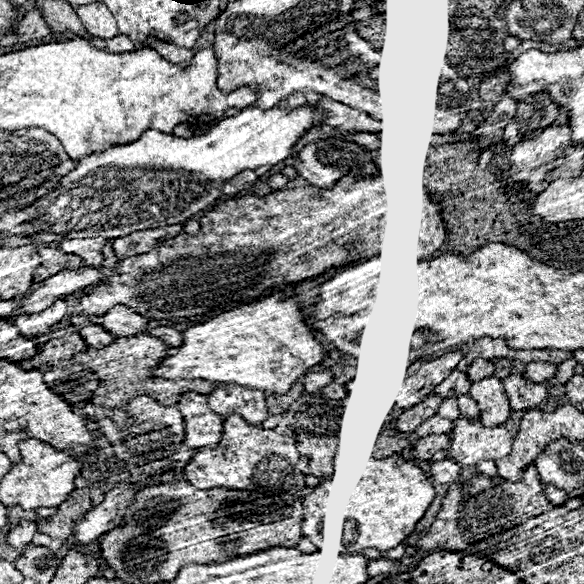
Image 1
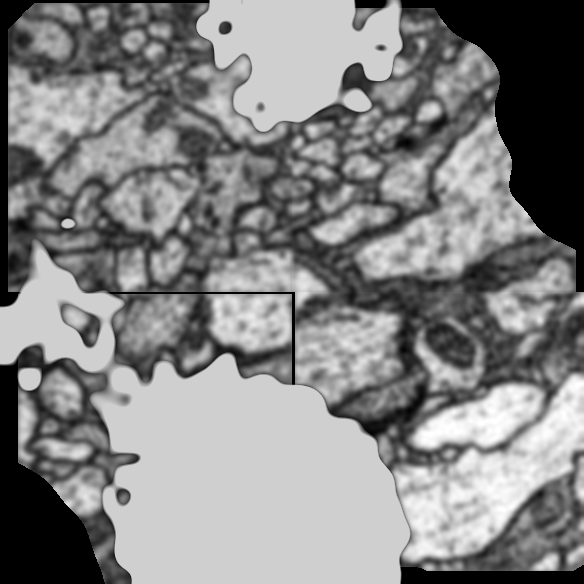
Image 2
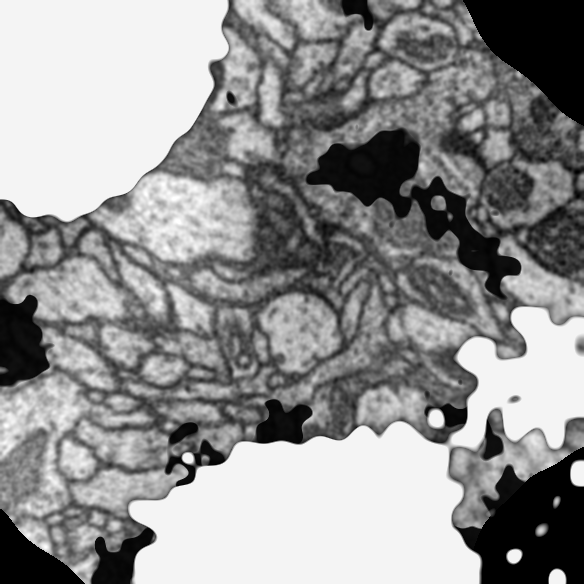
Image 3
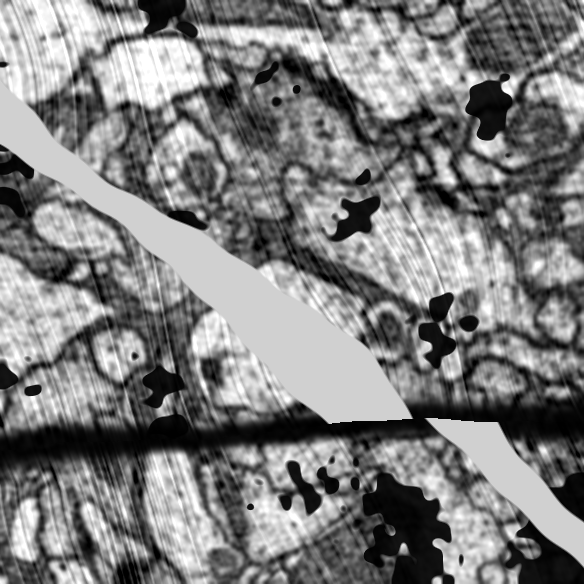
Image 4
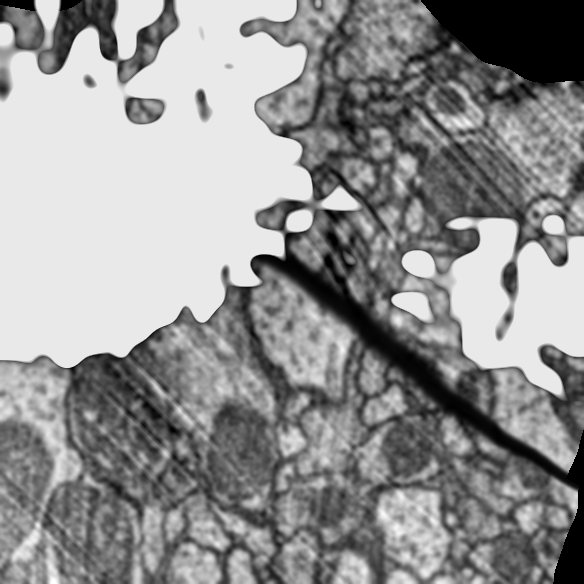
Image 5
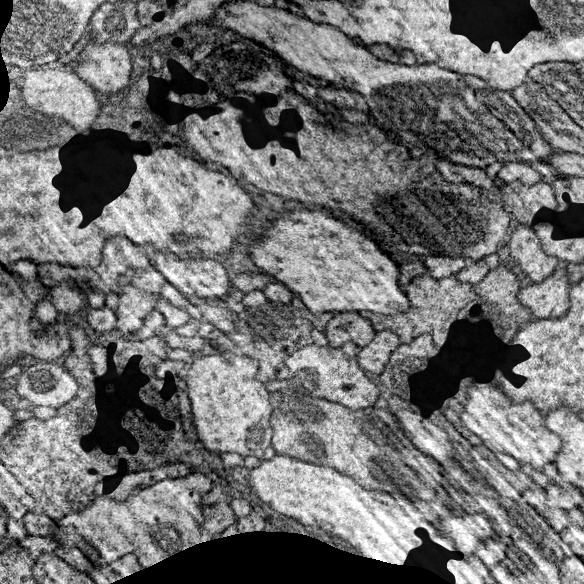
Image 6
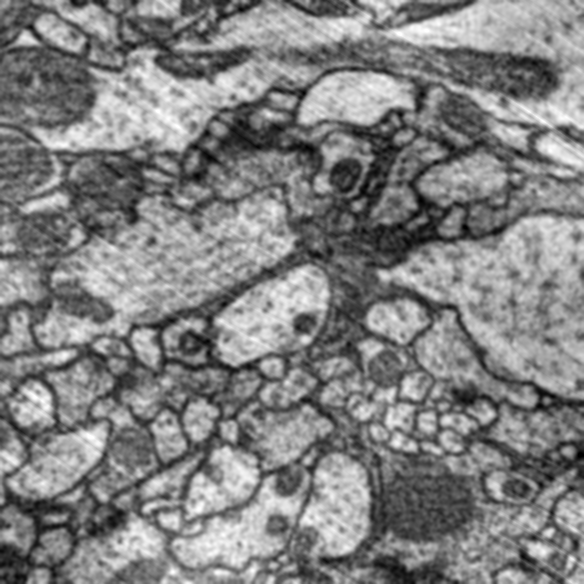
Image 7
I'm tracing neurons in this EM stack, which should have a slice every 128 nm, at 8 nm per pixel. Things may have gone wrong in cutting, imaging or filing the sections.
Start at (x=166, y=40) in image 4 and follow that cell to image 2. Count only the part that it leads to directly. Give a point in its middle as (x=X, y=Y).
(x=487, y=423)

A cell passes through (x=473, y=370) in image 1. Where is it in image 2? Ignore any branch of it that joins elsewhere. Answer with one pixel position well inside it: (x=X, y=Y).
(x=330, y=196)

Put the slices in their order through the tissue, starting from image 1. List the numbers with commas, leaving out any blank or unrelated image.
1, 6, 5, 2, 7, 4, 3

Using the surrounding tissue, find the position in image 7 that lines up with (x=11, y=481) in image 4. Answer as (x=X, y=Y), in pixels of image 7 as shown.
(x=545, y=538)

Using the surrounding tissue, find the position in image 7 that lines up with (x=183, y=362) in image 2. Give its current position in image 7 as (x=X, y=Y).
(x=159, y=336)

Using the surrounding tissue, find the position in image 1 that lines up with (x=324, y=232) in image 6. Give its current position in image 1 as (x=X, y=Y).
(x=278, y=306)

